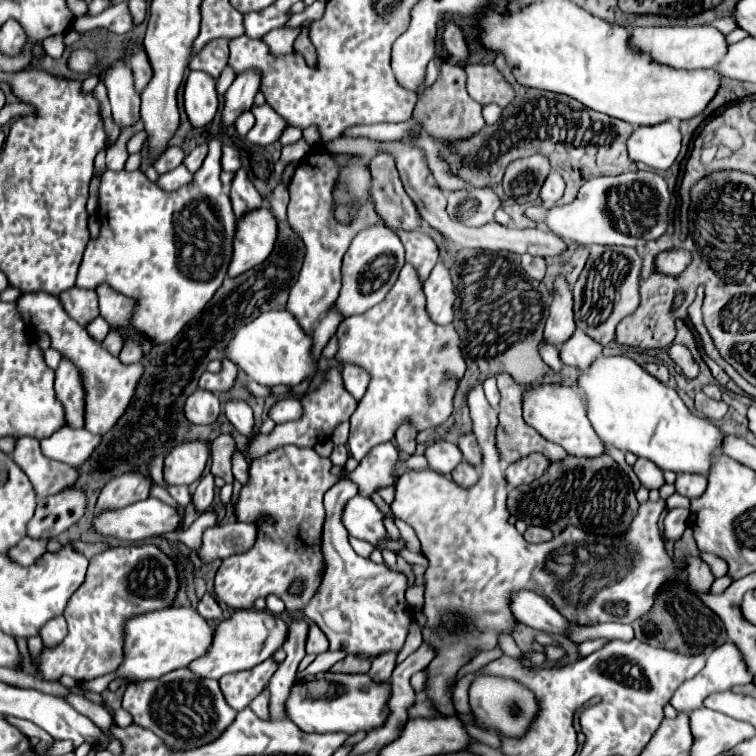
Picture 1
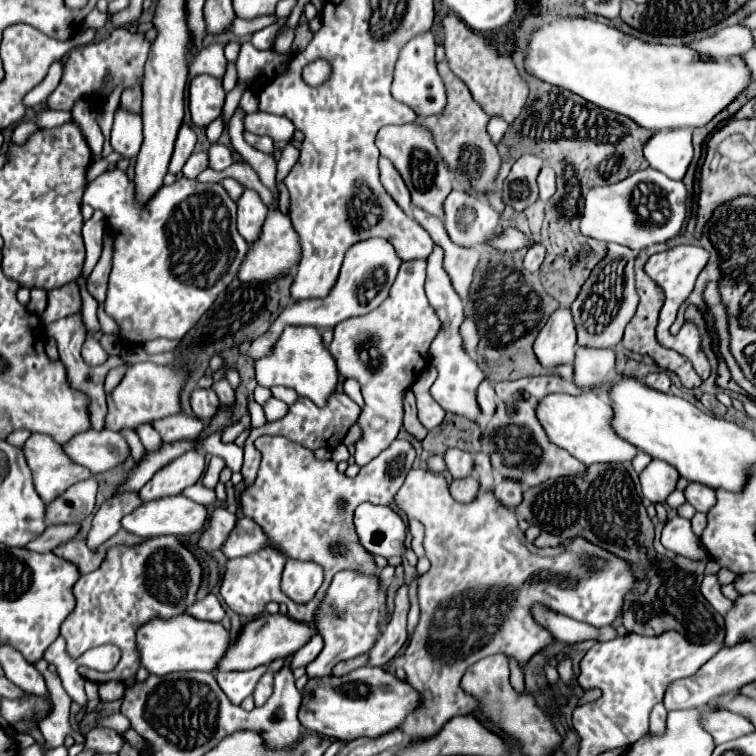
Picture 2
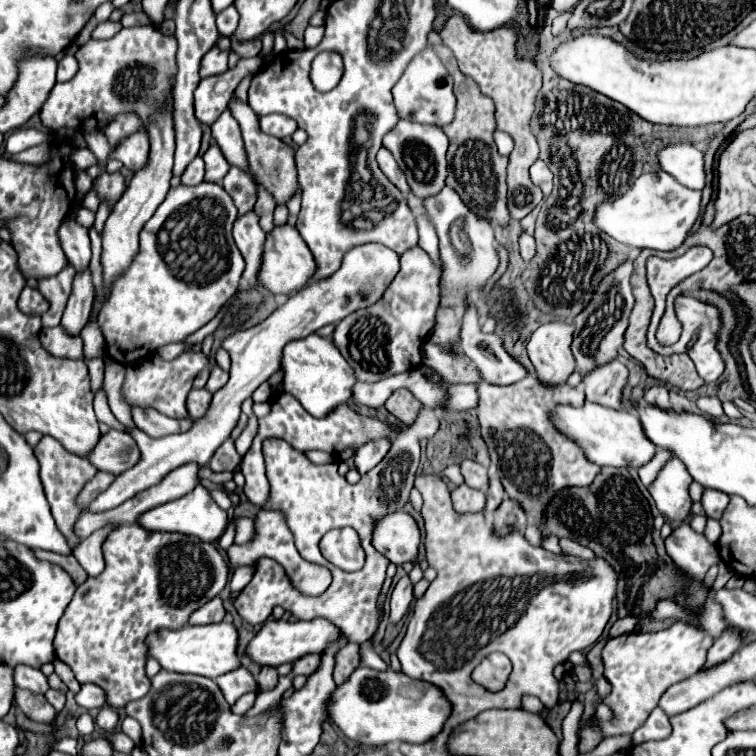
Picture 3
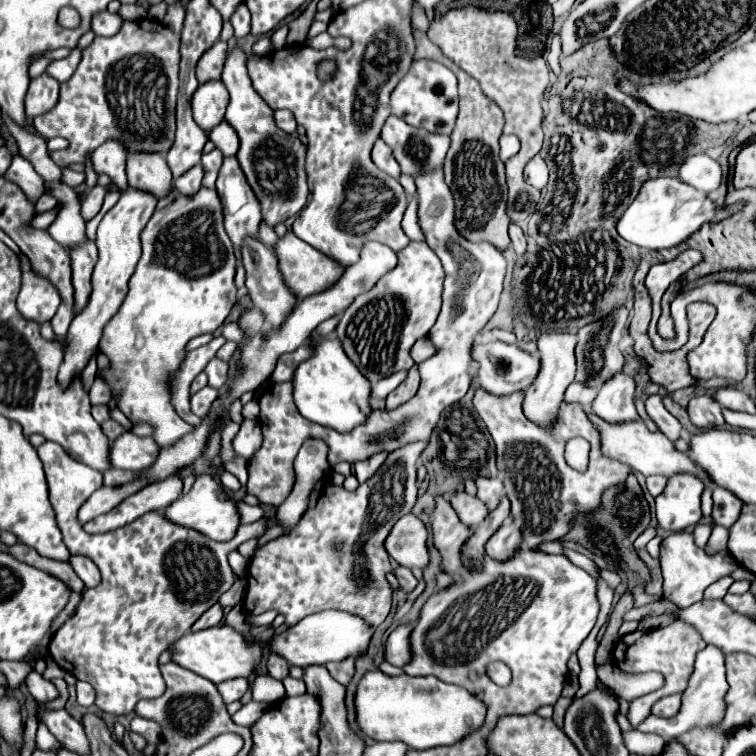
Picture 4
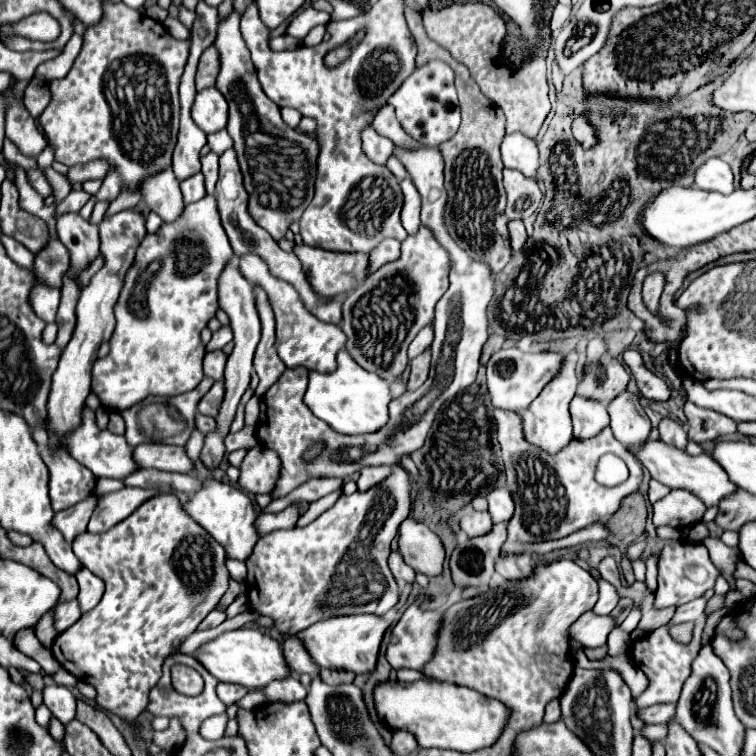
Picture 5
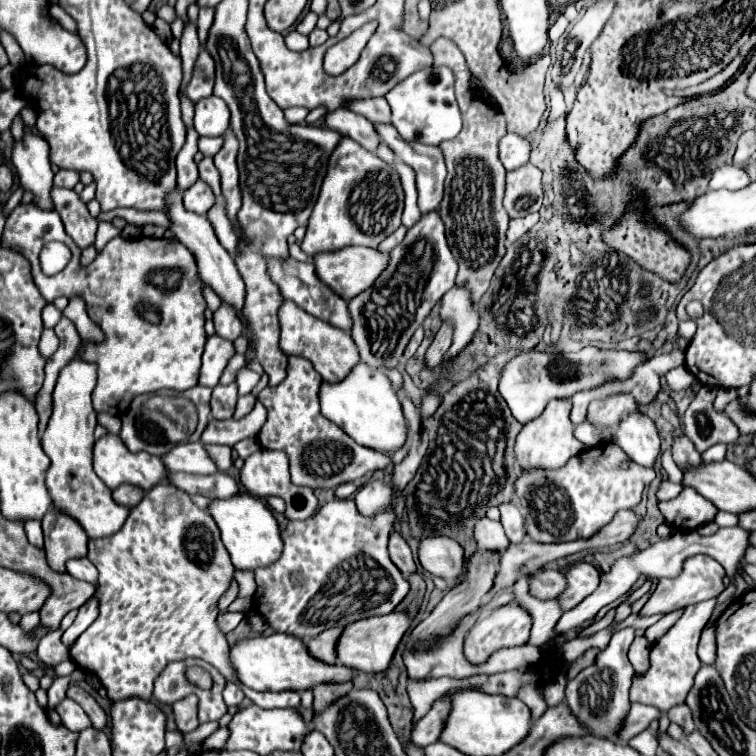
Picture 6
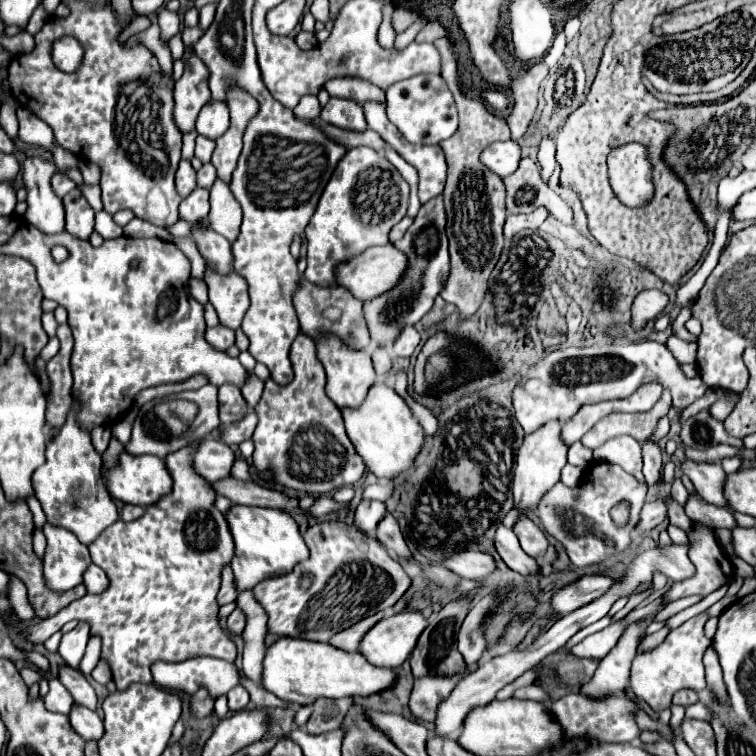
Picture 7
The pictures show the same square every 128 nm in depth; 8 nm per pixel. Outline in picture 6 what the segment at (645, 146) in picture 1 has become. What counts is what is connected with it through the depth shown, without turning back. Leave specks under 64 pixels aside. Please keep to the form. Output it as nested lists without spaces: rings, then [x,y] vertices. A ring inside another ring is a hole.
[[[720,166],[712,172],[712,178],[708,182],[708,188],[710,190],[720,190],[720,188],[726,188],[726,190],[740,190],[744,186],[748,186],[750,180],[748,180],[748,174],[736,166]]]

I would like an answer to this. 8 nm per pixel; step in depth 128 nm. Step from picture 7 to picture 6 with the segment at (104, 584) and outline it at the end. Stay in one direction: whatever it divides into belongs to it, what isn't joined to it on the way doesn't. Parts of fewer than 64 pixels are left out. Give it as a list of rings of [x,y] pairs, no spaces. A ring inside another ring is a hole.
[[[74,558],[66,562],[66,572],[78,580],[86,580],[94,584],[98,580],[96,576],[96,566],[88,558]]]

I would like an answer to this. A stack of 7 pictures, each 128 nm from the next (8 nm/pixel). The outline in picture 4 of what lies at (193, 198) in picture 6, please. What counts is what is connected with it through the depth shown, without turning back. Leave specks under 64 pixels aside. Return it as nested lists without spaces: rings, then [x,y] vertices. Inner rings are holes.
[[[196,164],[192,170],[188,170],[186,174],[182,174],[180,178],[174,180],[174,188],[184,196],[192,196],[200,190],[202,176],[204,176],[204,168],[202,168],[202,164]]]

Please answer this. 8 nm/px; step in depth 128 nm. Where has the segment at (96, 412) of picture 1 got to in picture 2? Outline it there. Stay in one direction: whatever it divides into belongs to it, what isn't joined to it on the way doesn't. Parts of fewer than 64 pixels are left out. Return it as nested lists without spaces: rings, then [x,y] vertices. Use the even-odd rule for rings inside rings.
[[[88,334],[86,340],[84,340],[84,344],[82,344],[82,358],[90,366],[100,366],[100,364],[104,364],[108,360],[108,354],[100,346],[98,338],[94,338],[92,334]],[[152,362],[134,364],[126,370],[126,376],[120,382],[120,400],[106,400],[108,414],[104,418],[104,428],[120,432],[124,428],[134,430],[138,424],[154,422],[180,412],[180,390],[184,386],[184,372],[180,368],[158,366]]]

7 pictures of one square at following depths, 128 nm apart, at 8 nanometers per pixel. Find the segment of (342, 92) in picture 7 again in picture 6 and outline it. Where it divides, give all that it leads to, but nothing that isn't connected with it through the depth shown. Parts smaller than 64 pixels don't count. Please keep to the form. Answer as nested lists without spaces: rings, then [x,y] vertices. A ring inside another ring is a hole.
[[[368,98],[348,104],[350,110],[356,110],[358,114],[366,116],[372,124],[392,124],[390,120],[390,106],[386,98]]]

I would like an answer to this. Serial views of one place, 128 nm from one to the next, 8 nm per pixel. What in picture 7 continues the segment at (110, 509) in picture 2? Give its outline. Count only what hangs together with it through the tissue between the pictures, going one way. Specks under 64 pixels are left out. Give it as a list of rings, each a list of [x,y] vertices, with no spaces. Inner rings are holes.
[[[78,622],[78,626],[74,630],[70,630],[68,634],[62,636],[58,652],[68,662],[68,666],[78,668],[78,664],[80,664],[80,660],[84,656],[84,650],[86,650],[88,632],[90,632],[88,622]]]

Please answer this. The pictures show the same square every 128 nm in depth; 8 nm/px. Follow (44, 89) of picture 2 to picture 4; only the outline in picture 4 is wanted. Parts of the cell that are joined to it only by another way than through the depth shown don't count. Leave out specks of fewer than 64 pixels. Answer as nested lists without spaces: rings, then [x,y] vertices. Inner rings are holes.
[[[74,48],[68,58],[64,58],[64,60],[54,60],[54,62],[48,66],[46,72],[48,72],[50,76],[54,76],[58,82],[66,82],[66,80],[74,74],[74,70],[76,70],[76,66],[78,66],[80,54],[82,54],[82,52],[80,52],[78,48]]]

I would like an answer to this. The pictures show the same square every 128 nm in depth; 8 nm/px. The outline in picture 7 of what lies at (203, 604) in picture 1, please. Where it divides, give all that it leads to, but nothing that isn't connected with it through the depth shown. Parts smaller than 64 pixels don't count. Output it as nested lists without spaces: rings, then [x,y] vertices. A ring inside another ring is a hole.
[[[236,608],[236,610],[228,616],[228,630],[230,630],[232,634],[240,636],[240,632],[244,630],[244,620],[246,620],[244,612],[240,612],[240,608]]]

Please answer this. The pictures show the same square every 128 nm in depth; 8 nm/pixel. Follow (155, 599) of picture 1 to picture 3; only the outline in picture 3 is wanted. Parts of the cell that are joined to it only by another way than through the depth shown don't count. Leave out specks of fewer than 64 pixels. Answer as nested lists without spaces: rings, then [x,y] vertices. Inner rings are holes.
[[[122,524],[116,528],[108,536],[108,542],[104,542],[104,558],[104,572],[94,578],[88,576],[82,584],[78,584],[72,602],[60,618],[54,648],[56,656],[60,656],[60,660],[74,670],[80,684],[92,682],[100,686],[106,692],[106,704],[112,708],[122,708],[128,702],[144,696],[150,688],[150,680],[144,672],[148,658],[146,636],[160,628],[182,628],[196,608],[218,596],[228,584],[228,564],[212,544],[202,542],[196,536],[176,532],[146,532],[138,524]]]

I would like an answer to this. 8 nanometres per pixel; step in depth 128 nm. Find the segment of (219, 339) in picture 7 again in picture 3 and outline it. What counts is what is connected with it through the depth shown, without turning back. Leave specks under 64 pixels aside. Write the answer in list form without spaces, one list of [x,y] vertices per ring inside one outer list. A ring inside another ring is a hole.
[[[214,366],[212,372],[210,372],[210,380],[208,380],[206,388],[208,388],[210,392],[218,392],[226,382],[228,382],[228,374],[226,374],[220,366]]]

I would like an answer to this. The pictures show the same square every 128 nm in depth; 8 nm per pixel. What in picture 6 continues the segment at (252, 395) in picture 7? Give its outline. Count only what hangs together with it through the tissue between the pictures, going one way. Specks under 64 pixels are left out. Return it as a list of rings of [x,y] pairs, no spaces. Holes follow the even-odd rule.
[[[252,394],[240,396],[240,398],[238,398],[238,404],[236,404],[236,410],[234,410],[234,416],[232,416],[232,418],[236,418],[236,420],[238,420],[238,418],[246,416],[246,414],[252,410],[254,402],[256,402],[256,396],[252,396]]]

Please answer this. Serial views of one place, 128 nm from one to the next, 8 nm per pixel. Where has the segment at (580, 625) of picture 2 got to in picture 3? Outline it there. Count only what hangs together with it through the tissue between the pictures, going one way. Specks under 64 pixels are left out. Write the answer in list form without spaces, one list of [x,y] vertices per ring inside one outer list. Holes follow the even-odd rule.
[[[632,616],[620,618],[620,620],[616,620],[616,622],[612,624],[608,636],[610,636],[610,638],[616,638],[616,636],[620,636],[620,634],[630,634],[630,632],[634,630],[634,626],[636,626],[636,618],[632,618]]]

